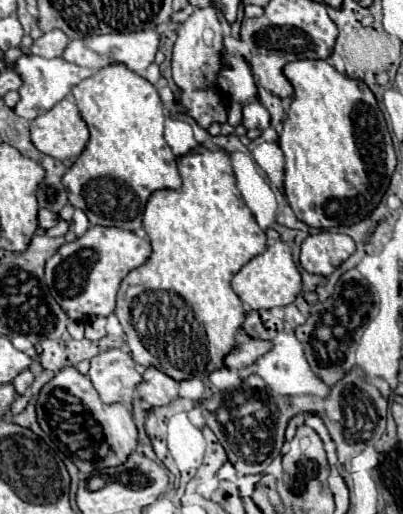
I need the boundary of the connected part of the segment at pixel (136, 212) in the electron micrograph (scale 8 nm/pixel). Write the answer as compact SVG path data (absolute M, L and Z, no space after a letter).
M116 61L98 69L90 79L80 81L72 89L72 95L82 119L88 125L90 139L74 165L62 177L68 191L68 201L76 209L82 209L92 225L112 225L136 231L142 225L144 205L156 189L180 189L176 157L164 141L164 107L160 95L148 79Z

